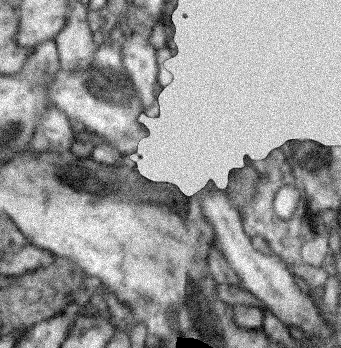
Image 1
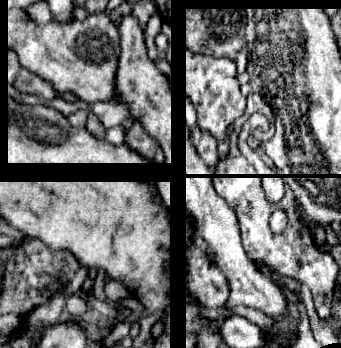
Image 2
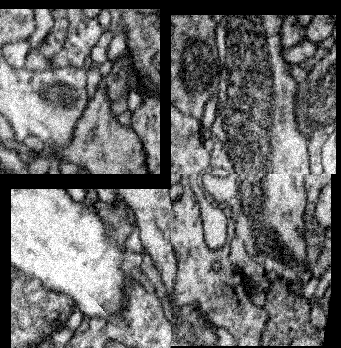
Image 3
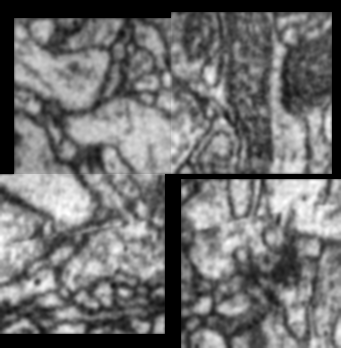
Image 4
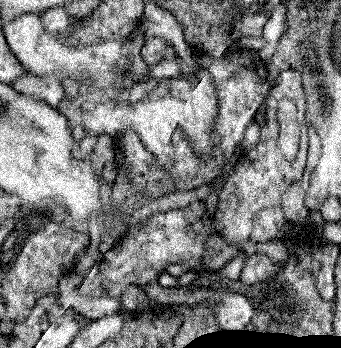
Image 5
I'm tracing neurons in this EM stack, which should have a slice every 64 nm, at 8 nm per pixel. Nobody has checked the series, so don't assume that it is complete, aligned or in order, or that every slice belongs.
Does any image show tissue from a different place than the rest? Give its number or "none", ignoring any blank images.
none

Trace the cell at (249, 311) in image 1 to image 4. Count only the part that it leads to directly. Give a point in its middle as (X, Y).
(209, 347)

